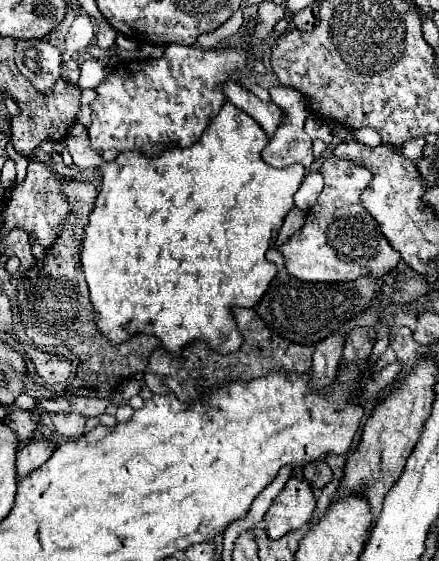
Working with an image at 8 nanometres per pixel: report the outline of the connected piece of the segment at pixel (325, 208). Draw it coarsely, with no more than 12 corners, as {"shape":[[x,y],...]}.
{"shape":[[329,156],[281,246],[303,282],[383,276],[399,252],[361,206],[371,172]]}

